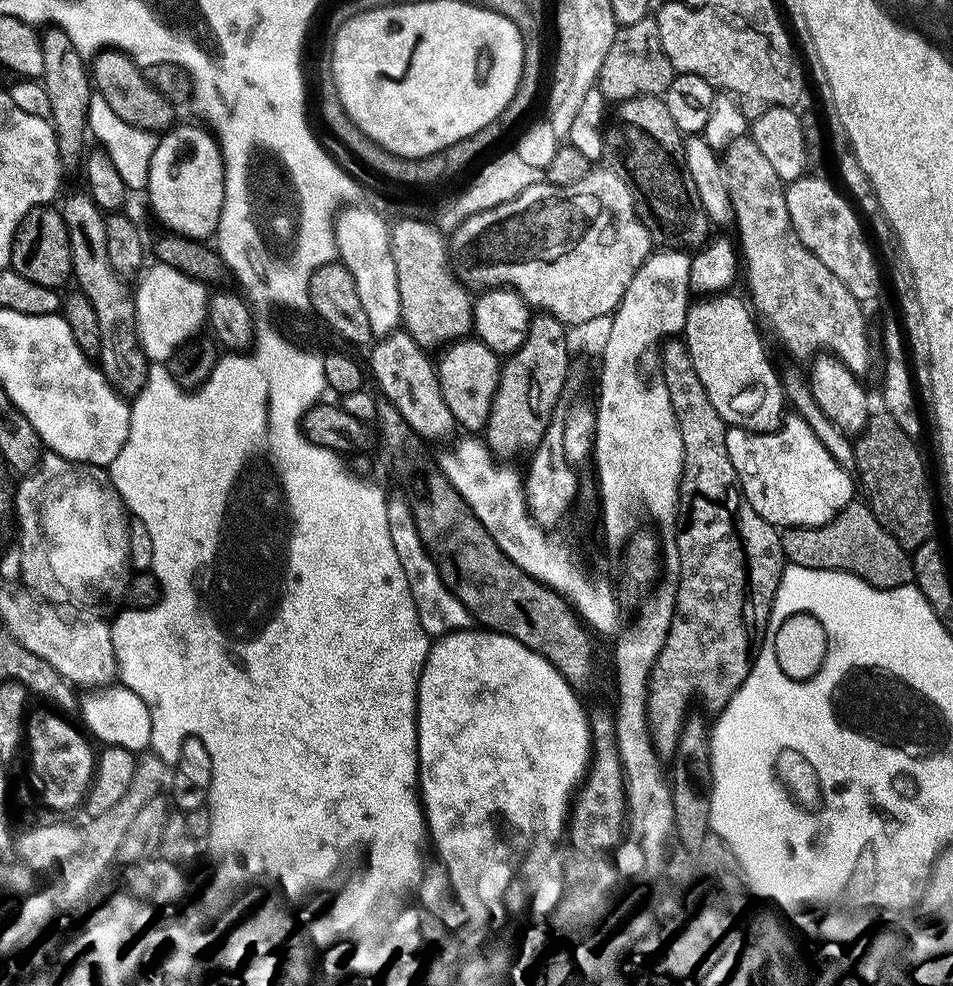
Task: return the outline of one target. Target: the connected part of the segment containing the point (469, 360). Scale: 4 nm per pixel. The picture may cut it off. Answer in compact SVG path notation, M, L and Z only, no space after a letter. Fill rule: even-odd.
M479 338L457 340L455 344L443 349L444 357L436 364L436 376L440 379L442 398L450 406L457 425L465 428L465 433L480 434L487 429L490 410L500 385L501 357Z

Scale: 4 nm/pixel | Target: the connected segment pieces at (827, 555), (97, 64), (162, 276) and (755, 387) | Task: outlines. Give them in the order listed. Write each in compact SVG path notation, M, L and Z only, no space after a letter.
M853 502L838 513L832 521L821 528L789 528L781 535L780 545L784 559L793 568L826 570L827 572L848 572L851 576L865 580L870 586L884 588L888 592L895 588L907 588L915 581L914 566L909 549L902 547L878 522L871 508L864 502Z
M105 50L90 64L90 75L95 91L110 104L117 119L128 124L132 130L151 134L167 134L177 127L177 105L172 104L147 80L145 69L132 60L125 52Z
M159 262L153 263L153 265L152 269L149 267L143 273L142 279L139 281L139 283L141 282L140 289L137 287L134 292L136 298L136 329L140 335L140 349L144 351L144 355L148 357L149 361L152 364L167 365L168 361L172 359L172 355L183 348L185 344L195 341L203 333L200 331L206 328L209 323L210 292L199 280L190 278L170 266Z
M721 294L701 299L701 304L693 303L682 336L692 356L694 370L698 378L702 378L702 386L706 386L706 394L710 394L710 402L714 402L714 410L718 410L724 423L733 428L744 428L748 432L774 432L786 419L786 388L782 380L780 384L776 368L764 349L764 340L756 329L757 321L749 301L739 300L732 295Z

